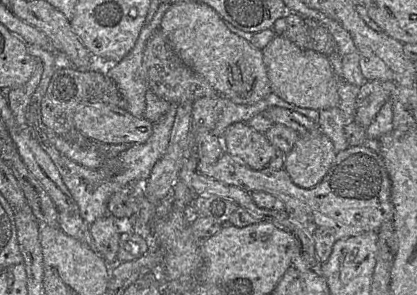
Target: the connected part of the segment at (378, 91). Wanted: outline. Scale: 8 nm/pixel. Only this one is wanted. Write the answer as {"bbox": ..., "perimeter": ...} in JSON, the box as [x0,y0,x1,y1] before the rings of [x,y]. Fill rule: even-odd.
{"bbox":[354,80,394,128],"perimeter":[[[370,80],[359,86],[354,121],[364,128],[370,126],[382,106],[390,101],[394,89],[391,81]]]}

